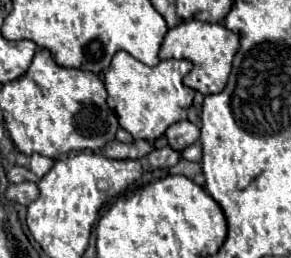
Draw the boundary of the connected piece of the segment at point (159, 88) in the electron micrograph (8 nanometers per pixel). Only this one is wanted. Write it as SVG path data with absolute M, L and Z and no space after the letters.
M118 51L104 75L104 85L108 91L108 105L118 115L120 127L126 129L134 139L152 143L162 137L170 125L184 121L196 93L182 83L190 69L192 61L188 59L166 59L154 67L148 67L130 53Z

